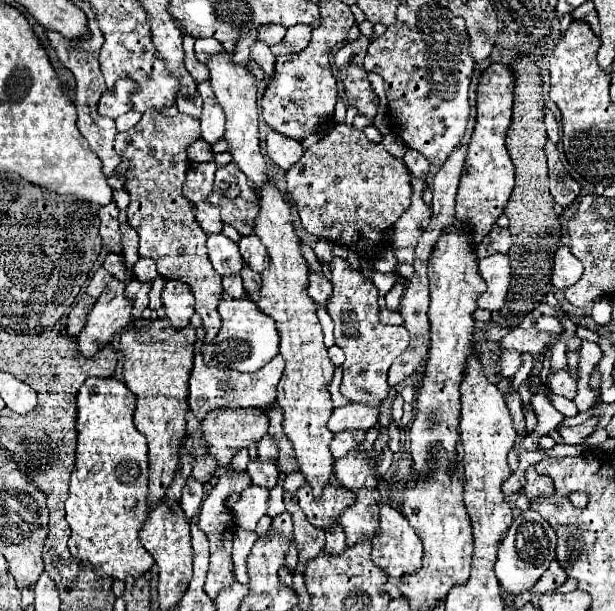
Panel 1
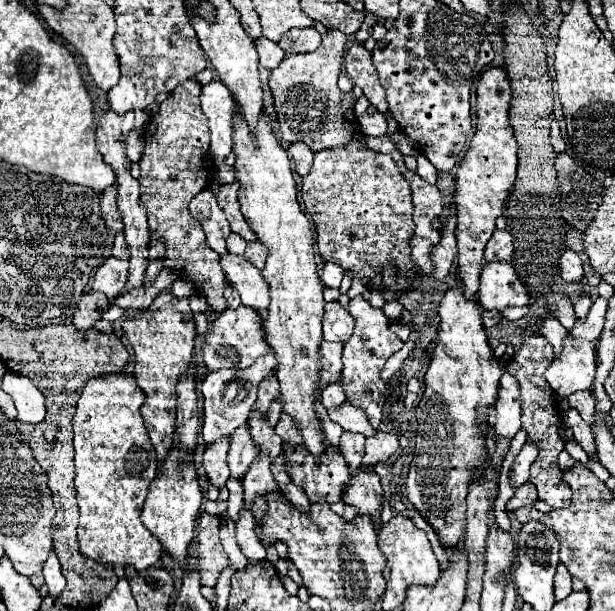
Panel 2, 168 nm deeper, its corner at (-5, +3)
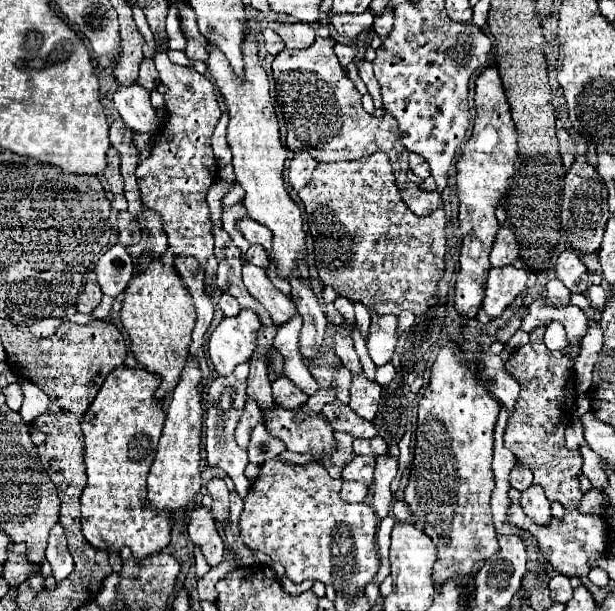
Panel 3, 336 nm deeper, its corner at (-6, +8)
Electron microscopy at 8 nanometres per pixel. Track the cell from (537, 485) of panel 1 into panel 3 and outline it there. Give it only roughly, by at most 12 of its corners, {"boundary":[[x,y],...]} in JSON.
{"boundary":[[543,342],[507,360],[521,384],[505,446],[547,500],[575,510],[581,454],[565,448],[575,374]]}

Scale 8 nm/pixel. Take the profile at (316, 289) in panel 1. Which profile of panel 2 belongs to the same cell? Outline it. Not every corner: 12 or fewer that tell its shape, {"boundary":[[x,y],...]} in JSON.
{"boundary":[[326,303],[324,341],[346,343],[354,319],[340,303]]}

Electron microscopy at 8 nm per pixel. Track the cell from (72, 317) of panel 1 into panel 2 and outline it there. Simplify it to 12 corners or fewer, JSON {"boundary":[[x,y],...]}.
{"boundary":[[88,291],[74,309],[78,329],[92,327],[110,301],[100,291]]}

